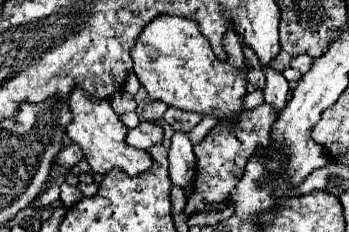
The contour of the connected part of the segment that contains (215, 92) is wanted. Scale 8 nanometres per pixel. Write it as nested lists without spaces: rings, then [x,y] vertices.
[[[159,16],[155,22],[149,22],[131,52],[133,72],[153,100],[201,116],[215,116],[231,128],[243,112],[243,96],[247,94],[247,72],[243,70],[245,62],[239,38],[227,34],[225,50],[229,58],[227,62],[221,62],[213,54],[211,44],[199,34],[199,26],[185,20],[187,18]]]

